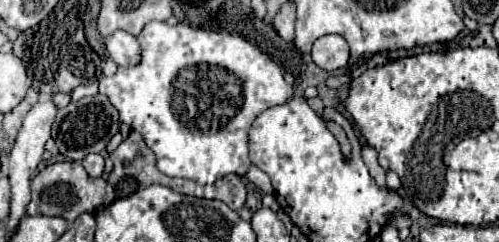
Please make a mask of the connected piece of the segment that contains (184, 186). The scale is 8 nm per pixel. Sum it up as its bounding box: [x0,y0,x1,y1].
[107,131,203,197]

